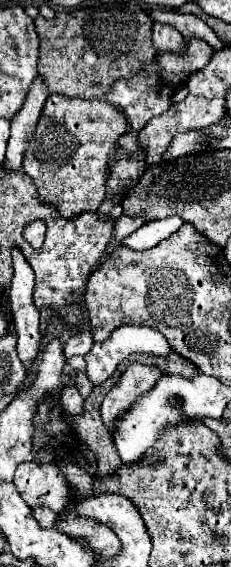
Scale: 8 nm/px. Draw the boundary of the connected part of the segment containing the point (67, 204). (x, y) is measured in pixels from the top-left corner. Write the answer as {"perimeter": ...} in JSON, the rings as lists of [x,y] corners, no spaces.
{"perimeter":[[[50,95],[24,155],[22,169],[36,183],[38,195],[56,205],[62,217],[96,211],[106,197],[110,159],[120,149],[118,139],[128,131],[128,123],[116,123],[116,110],[108,101]]]}

